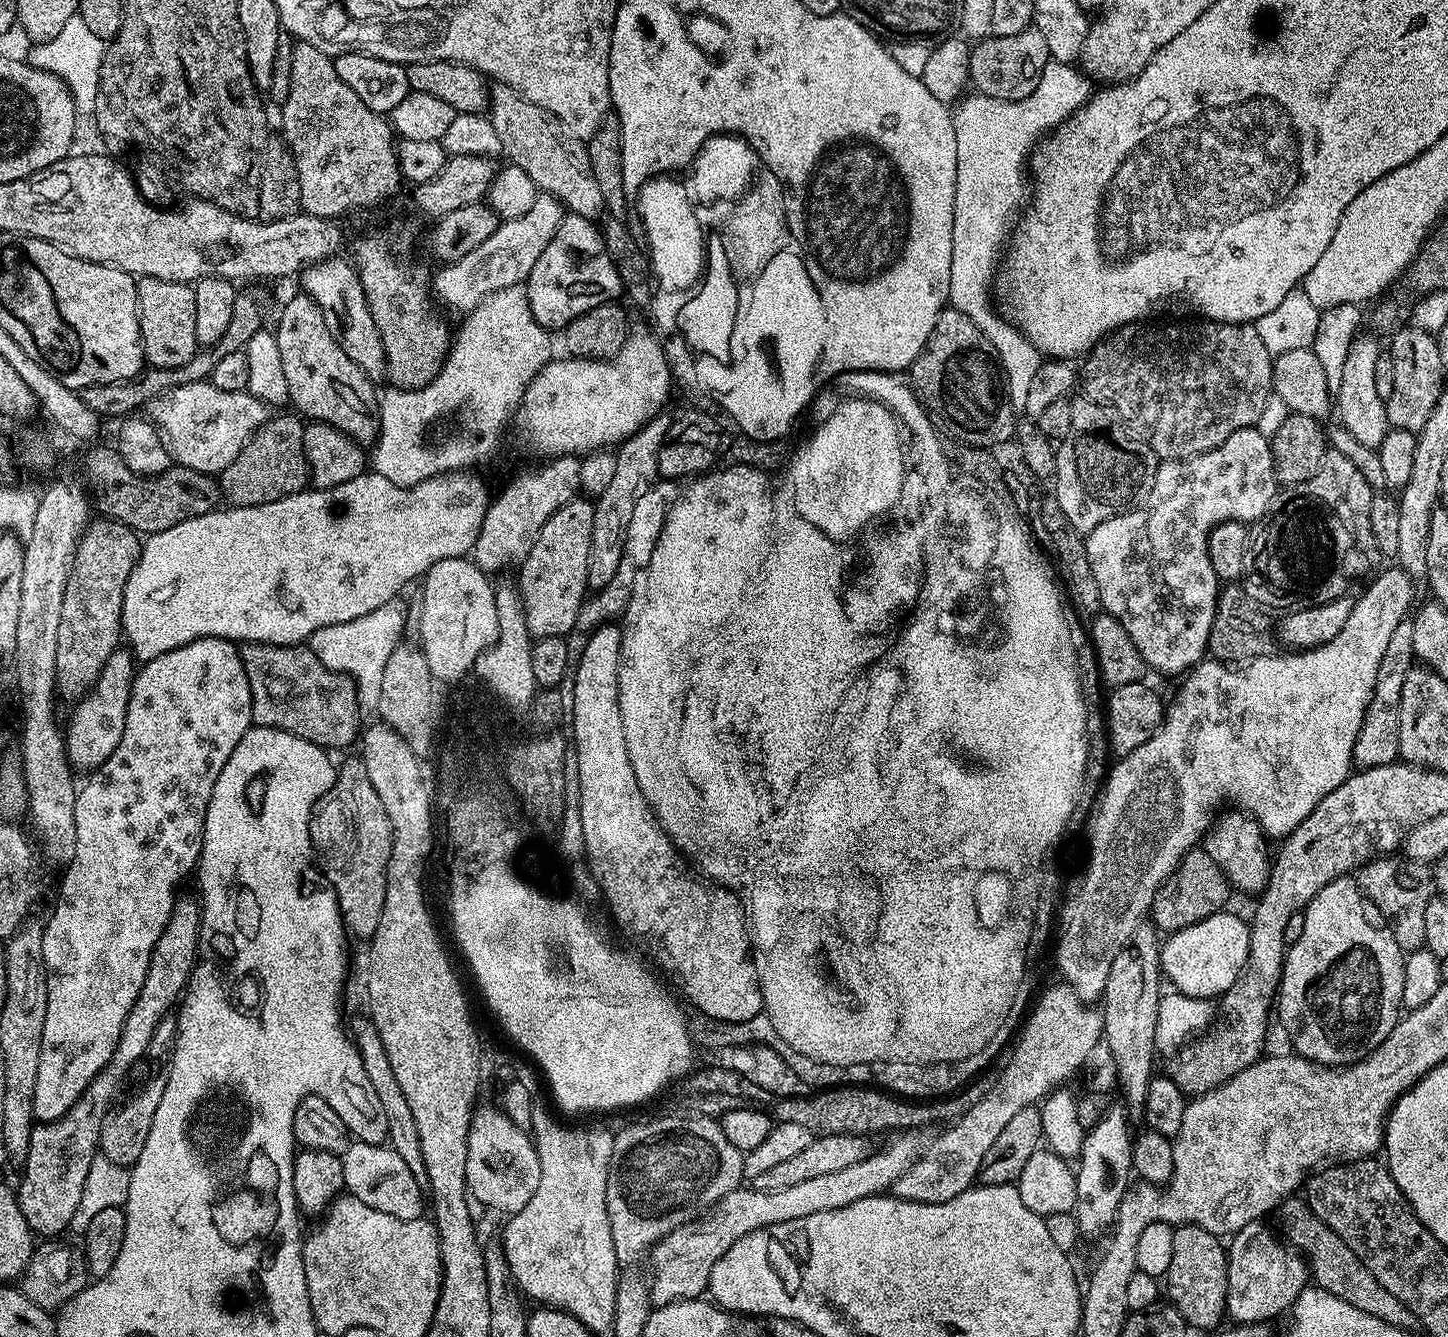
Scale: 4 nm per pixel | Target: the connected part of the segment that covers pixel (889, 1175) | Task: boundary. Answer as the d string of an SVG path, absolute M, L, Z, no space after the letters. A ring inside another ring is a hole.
M896 1134L889 1144L881 1146L877 1152L869 1151L854 1166L846 1166L834 1174L821 1174L819 1178L810 1178L807 1182L798 1182L787 1190L770 1190L763 1192L751 1186L741 1186L730 1194L726 1194L715 1208L707 1214L701 1215L699 1219L694 1219L689 1224L683 1224L674 1229L670 1234L666 1234L653 1244L650 1249L650 1260L652 1256L652 1276L650 1274L650 1293L652 1303L657 1308L673 1304L679 1300L698 1300L708 1291L708 1279L710 1270L714 1270L714 1262L738 1242L746 1234L750 1234L759 1228L774 1226L778 1222L794 1222L794 1218L806 1218L806 1214L822 1214L826 1210L838 1210L842 1206L850 1206L850 1202L858 1202L867 1196L884 1194L891 1189L893 1182L904 1173L907 1168L915 1162L917 1156L922 1151L922 1144L915 1140L912 1134Z

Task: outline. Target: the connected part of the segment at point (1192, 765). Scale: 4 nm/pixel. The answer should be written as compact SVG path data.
M1393 566L1393 568L1388 568L1384 573L1381 574L1380 577L1377 578L1376 581L1373 582L1372 585L1369 586L1368 589L1365 590L1361 596L1357 595L1355 597L1356 605L1354 606L1354 610L1350 610L1350 619L1346 621L1346 626L1342 626L1342 630L1340 633L1336 635L1335 638L1330 638L1330 642L1326 642L1322 646L1318 646L1317 648L1309 648L1307 650L1296 650L1291 654L1292 656L1276 656L1277 654L1269 654L1267 656L1257 656L1256 659L1250 660L1244 663L1241 663L1239 666L1233 666L1231 663L1218 660L1215 658L1205 658L1200 661L1199 664L1196 665L1195 668L1191 669L1183 677L1184 685L1180 688L1180 693L1176 696L1176 701L1173 704L1169 703L1167 705L1164 720L1160 724L1160 728L1154 735L1151 736L1146 742L1142 742L1142 746L1138 746L1138 750L1134 750L1130 754L1126 754L1125 756L1119 757L1115 761L1116 765L1113 766L1112 769L1108 772L1108 781L1104 784L1104 793L1100 796L1100 805L1096 808L1096 813L1093 814L1092 817L1087 817L1086 820L1086 828L1088 824L1088 865L1084 868L1084 873L1081 874L1080 880L1072 880L1067 881L1066 891L1062 896L1062 903L1058 908L1058 935L1055 937L1056 940L1056 968L1061 972L1063 983L1069 984L1078 995L1083 998L1086 1002L1096 1002L1101 999L1104 995L1104 987L1106 986L1106 978L1110 974L1110 966L1114 966L1114 958L1118 958L1118 950L1122 950L1122 946L1126 946L1128 944L1128 940L1134 934L1134 930L1139 924L1149 915L1150 909L1152 907L1152 899L1155 898L1157 890L1159 890L1161 884L1164 883L1165 880L1168 879L1170 873L1179 866L1180 861L1184 859L1184 855L1188 853L1188 851L1192 848L1197 847L1203 841L1205 832L1208 831L1209 828L1212 827L1212 822L1214 817L1217 815L1218 809L1221 806L1219 804L1224 804L1229 800L1229 805L1235 806L1239 811L1247 812L1248 815L1253 816L1260 823L1260 829L1264 832L1265 837L1273 838L1272 836L1276 836L1275 838L1283 838L1290 833L1293 832L1294 829L1299 826L1303 820L1306 819L1309 814L1314 810L1314 806L1318 806L1318 802L1322 802L1322 798L1326 798L1326 794L1330 794L1330 790L1334 790L1338 786L1342 786L1342 782L1347 780L1350 773L1354 768L1353 761L1353 752L1355 750L1355 742L1356 739L1359 738L1359 731L1362 730L1362 722L1363 715L1366 714L1367 704L1371 700L1372 691L1375 686L1375 678L1378 675L1378 668L1382 665L1382 656L1386 651L1386 646L1389 645L1390 638L1393 637L1394 630L1397 629L1398 624L1402 623L1406 620L1406 617L1409 615L1410 609L1413 607L1412 604L1412 585L1414 585L1414 580L1411 576L1403 571L1403 569L1399 566Z

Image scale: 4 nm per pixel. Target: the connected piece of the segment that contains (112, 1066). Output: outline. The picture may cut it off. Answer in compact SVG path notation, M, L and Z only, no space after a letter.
M177 899L170 922L166 922L166 930L162 930L162 938L158 938L154 946L154 954L146 970L146 982L142 982L142 990L130 1014L126 1014L122 1034L110 1062L94 1078L94 1082L86 1086L82 1098L70 1106L65 1116L37 1123L33 1127L30 1150L22 1165L24 1181L18 1187L18 1199L22 1214L37 1237L56 1236L59 1232L69 1231L74 1210L78 1210L78 1202L82 1198L82 1186L86 1186L86 1174L90 1174L90 1162L94 1162L98 1154L100 1131L110 1115L112 1099L128 1067L147 1048L153 1047L152 1039L158 1026L177 1007L184 989L188 987L188 979L192 977L192 968L200 950L201 915L202 909L195 899Z

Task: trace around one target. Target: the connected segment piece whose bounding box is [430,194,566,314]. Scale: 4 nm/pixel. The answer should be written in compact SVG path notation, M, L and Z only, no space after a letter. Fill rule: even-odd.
M547 194L537 195L534 206L530 206L526 214L501 222L494 234L490 234L486 242L482 242L482 246L474 246L470 254L441 267L444 269L430 280L435 299L437 296L452 312L467 314L473 312L478 302L482 302L490 294L506 286L524 284L530 270L534 270L534 262L542 258L542 250L550 246L550 238L554 238L565 215L566 209L559 200Z

